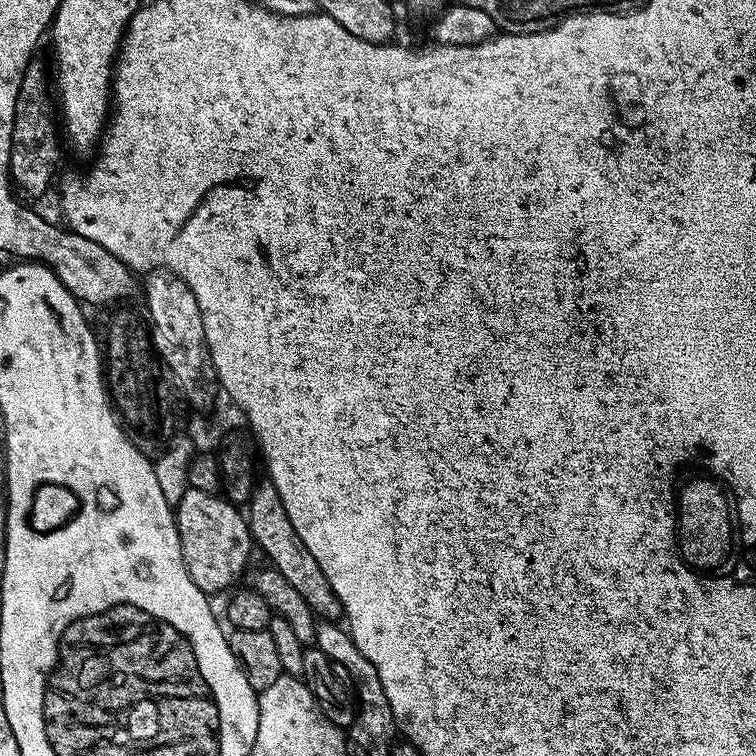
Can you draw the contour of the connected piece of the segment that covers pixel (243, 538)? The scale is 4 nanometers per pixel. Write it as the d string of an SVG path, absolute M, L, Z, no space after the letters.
M191 487L175 505L174 515L184 565L191 581L205 595L215 596L237 578L248 560L250 550L253 551L254 541L245 515L225 497Z

